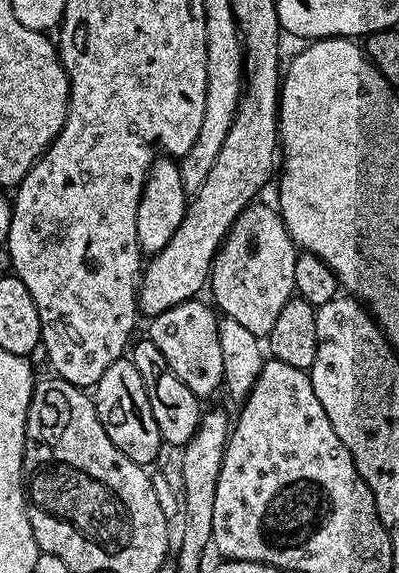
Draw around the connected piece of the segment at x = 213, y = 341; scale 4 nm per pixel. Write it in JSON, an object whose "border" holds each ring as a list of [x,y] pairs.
{"border":[[[202,299],[185,301],[160,315],[149,318],[150,333],[148,340],[160,347],[168,367],[200,399],[210,397],[223,388],[224,355],[220,355],[220,335],[218,334],[218,317],[215,310],[202,302]]]}

